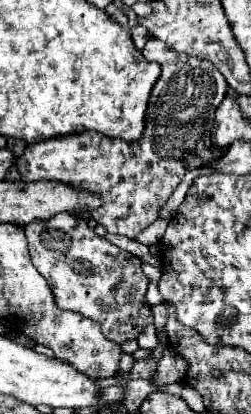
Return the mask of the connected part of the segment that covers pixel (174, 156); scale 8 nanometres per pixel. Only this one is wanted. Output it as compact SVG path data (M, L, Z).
M154 37L148 39L142 55L162 67L150 91L142 139L125 141L84 131L28 145L22 157L16 159L22 181L62 181L74 185L74 189L98 193L102 197L102 209L94 209L90 213L92 219L104 225L108 233L126 237L136 237L136 233L158 219L158 209L180 185L186 171L218 161L224 153L212 141L214 113L228 89L222 73L210 61L182 55Z

